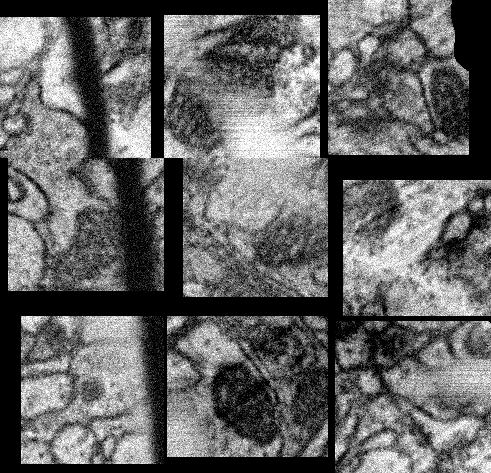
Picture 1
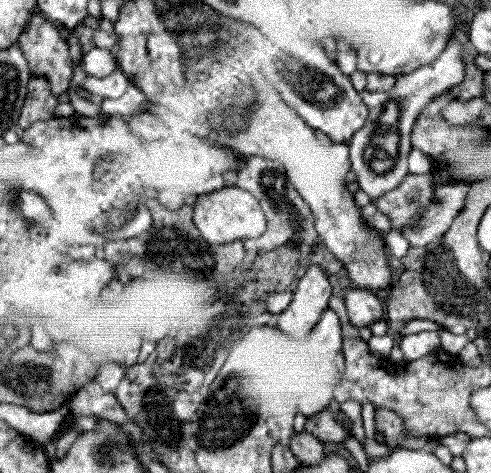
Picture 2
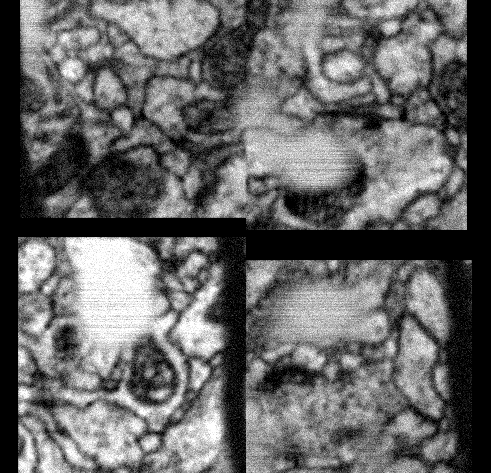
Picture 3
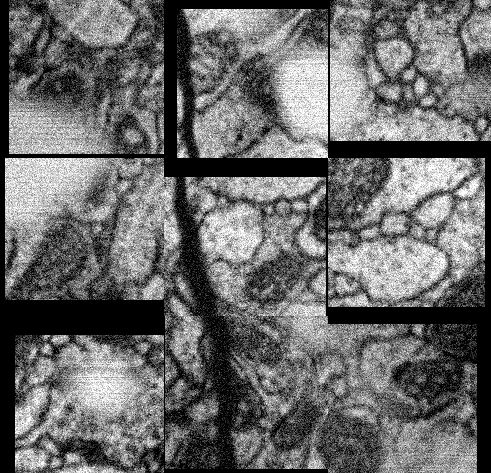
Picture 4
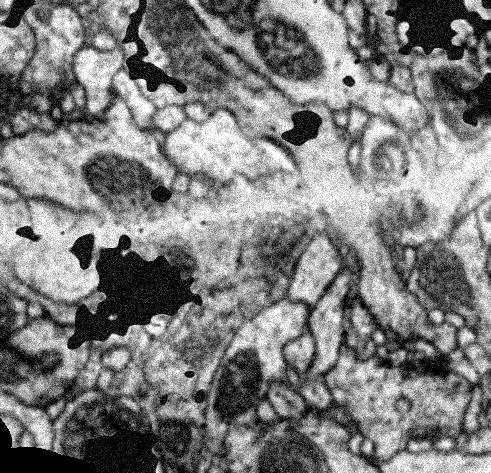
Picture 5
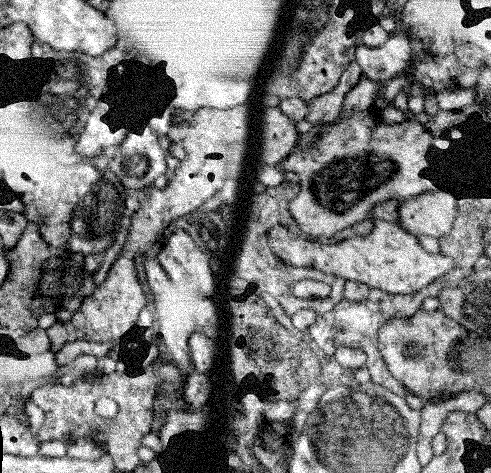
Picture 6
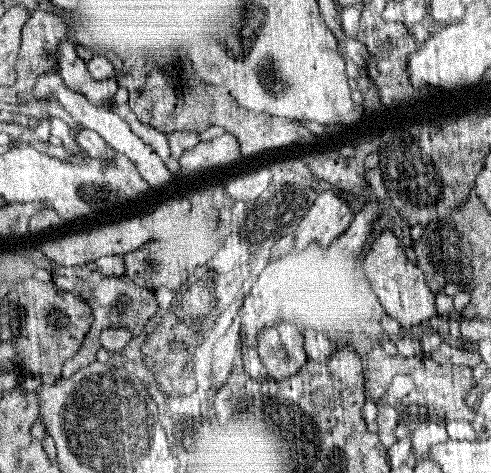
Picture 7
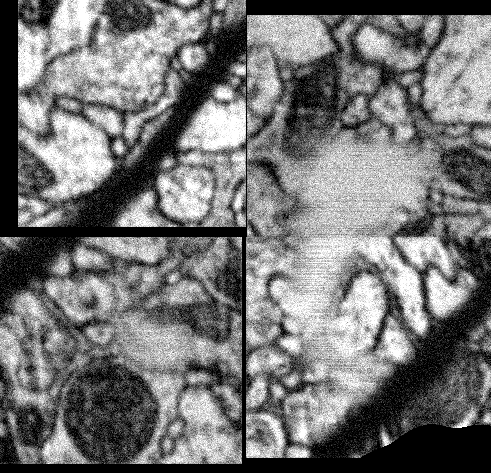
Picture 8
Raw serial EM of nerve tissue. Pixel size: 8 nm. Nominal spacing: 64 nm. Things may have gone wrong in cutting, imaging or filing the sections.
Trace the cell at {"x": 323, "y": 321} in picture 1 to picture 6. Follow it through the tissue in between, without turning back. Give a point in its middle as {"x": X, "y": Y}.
{"x": 303, "y": 321}

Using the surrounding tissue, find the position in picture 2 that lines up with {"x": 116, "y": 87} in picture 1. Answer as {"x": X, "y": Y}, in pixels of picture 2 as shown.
{"x": 310, "y": 75}

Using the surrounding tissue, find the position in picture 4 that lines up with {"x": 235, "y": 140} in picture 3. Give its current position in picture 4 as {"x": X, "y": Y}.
{"x": 451, "y": 404}

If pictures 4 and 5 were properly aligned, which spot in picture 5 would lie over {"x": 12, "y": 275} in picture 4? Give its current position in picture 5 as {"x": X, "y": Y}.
{"x": 487, "y": 295}

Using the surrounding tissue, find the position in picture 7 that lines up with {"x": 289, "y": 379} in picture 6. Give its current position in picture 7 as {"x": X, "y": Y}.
{"x": 173, "y": 365}

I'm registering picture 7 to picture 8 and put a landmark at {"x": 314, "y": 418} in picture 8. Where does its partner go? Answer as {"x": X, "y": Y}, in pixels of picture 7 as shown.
{"x": 445, "y": 392}

